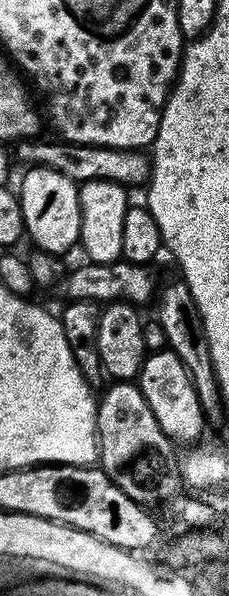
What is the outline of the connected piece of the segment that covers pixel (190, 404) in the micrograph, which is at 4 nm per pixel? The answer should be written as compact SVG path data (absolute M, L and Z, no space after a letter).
M170 350L151 353L140 370L138 383L145 403L150 406L150 410L154 410L154 418L158 418L161 428L172 441L180 443L181 440L188 444L203 434L204 428L206 429L204 411L200 409L188 371L180 365L180 360L174 353Z

